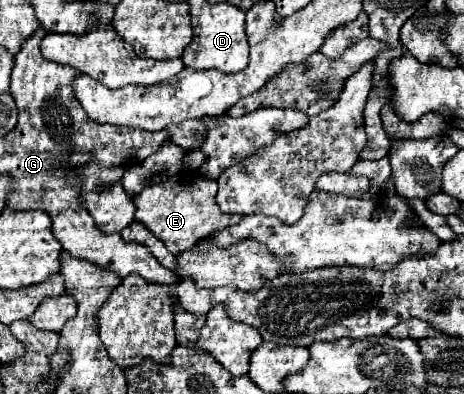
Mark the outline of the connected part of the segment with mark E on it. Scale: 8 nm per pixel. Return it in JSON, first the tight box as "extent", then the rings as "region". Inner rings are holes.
{"extent":[134,174,242,256],"region":[[[176,174],[156,186],[146,186],[140,194],[134,196],[136,214],[134,220],[144,224],[158,240],[164,242],[164,246],[176,256],[184,250],[192,248],[194,242],[210,236],[216,230],[228,228],[232,224],[238,224],[242,216],[238,214],[224,214],[216,204],[216,180],[210,178],[198,178],[192,174]]]}

